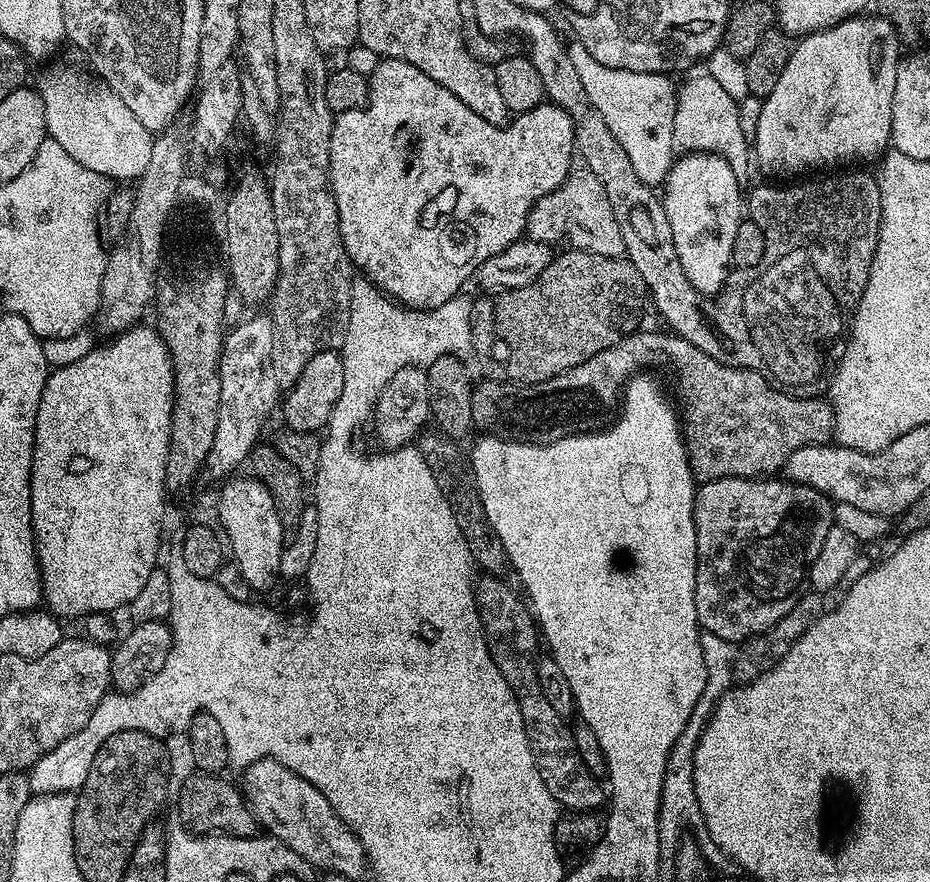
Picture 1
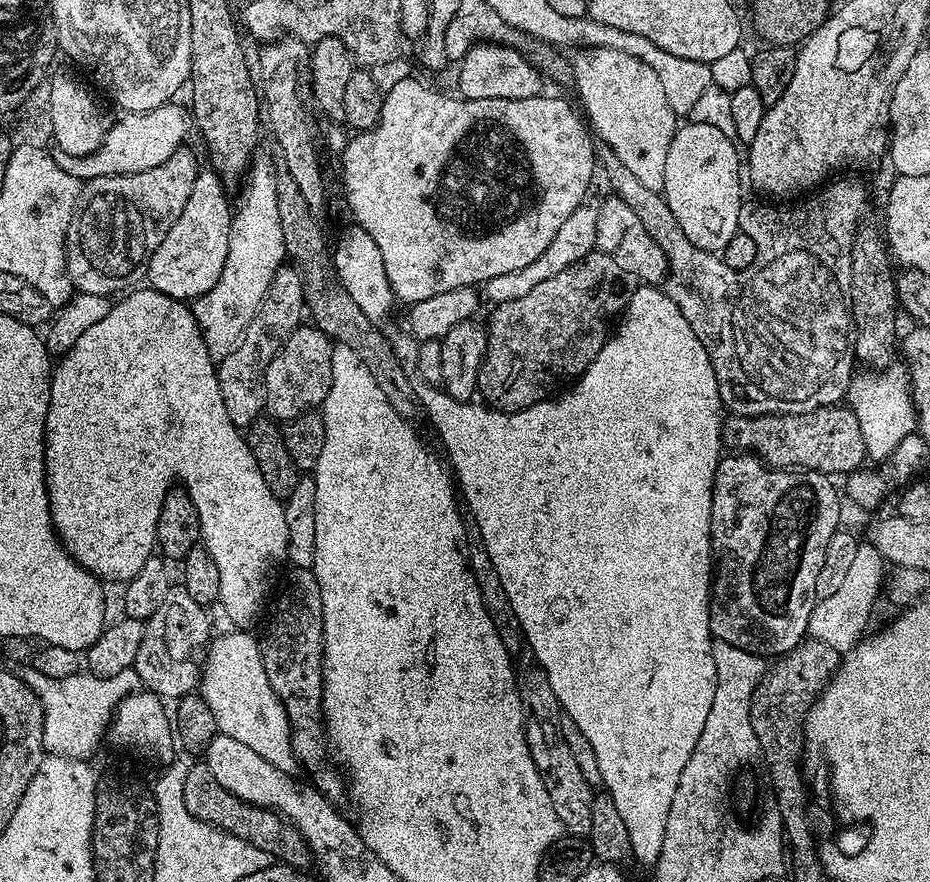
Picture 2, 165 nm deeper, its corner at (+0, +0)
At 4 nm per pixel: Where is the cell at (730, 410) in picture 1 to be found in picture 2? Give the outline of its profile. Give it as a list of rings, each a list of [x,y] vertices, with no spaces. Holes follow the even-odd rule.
[[[847,406],[819,408],[806,414],[773,414],[771,416],[729,415],[722,424],[722,440],[729,449],[740,454],[754,454],[757,460],[763,460],[769,468],[781,470],[815,470],[823,472],[829,478],[851,474],[865,463],[868,451],[862,440],[862,429],[858,427],[858,418]]]

